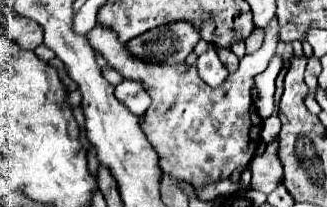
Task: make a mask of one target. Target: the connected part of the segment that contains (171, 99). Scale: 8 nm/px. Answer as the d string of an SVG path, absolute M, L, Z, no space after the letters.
M276 19L264 33L264 45L256 53L246 53L240 59L240 69L230 73L228 81L220 89L208 87L200 79L196 67L152 65L132 59L132 55L126 51L126 45L120 45L114 33L108 33L108 29L100 29L98 25L86 37L90 45L104 55L108 65L112 65L124 79L138 81L152 97L152 105L148 113L144 113L142 131L156 149L164 173L202 189L210 183L228 179L236 169L244 169L258 149L262 119L254 107L250 89L252 77L268 67L268 61L276 51Z

